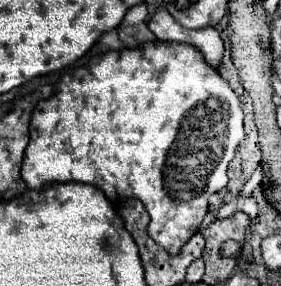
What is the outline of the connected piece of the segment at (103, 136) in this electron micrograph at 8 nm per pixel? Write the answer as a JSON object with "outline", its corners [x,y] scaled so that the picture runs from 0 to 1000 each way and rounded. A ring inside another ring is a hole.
{"outline":[[[516,154],[488,175],[431,175],[423,182],[381,182],[367,196],[338,196],[317,224],[292,234],[231,248],[196,297],[196,329],[174,350],[153,350],[132,364],[132,378],[117,385],[110,406],[110,490],[103,510],[89,524],[89,552],[82,552],[82,594],[75,615],[96,643],[103,664],[160,664],[160,650],[189,643],[189,636],[295,636],[295,643],[324,643],[345,650],[388,706],[423,713],[438,699],[459,692],[488,692],[509,706],[516,734],[537,755],[530,776],[530,825],[580,867],[594,874],[594,888],[630,888],[651,853],[708,811],[708,790],[737,748],[737,720],[744,720],[744,685],[779,671],[786,657],[808,650],[808,580],[829,559],[829,538],[851,510],[851,497],[865,490],[865,385],[858,364],[836,336],[836,322],[815,308],[815,294],[786,273],[786,259],[772,245],[758,245],[751,231],[730,231],[722,196],[687,168],[687,161],[658,161],[658,154]]]}

